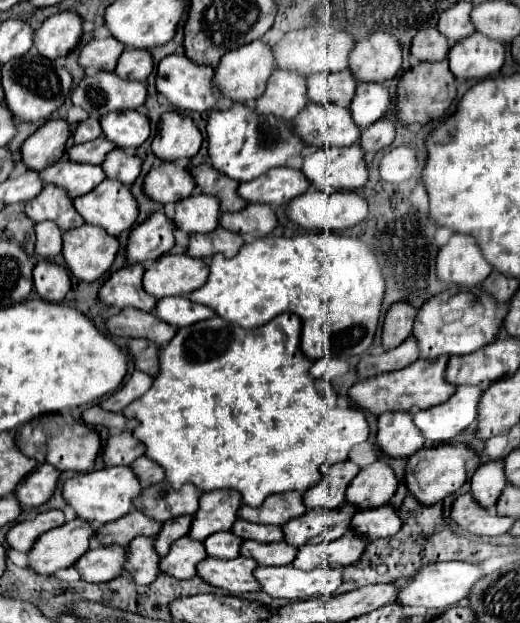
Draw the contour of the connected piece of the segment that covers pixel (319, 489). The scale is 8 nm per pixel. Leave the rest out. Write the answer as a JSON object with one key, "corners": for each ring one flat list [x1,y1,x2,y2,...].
{"corners":[[345,461,329,467,329,473,323,481,309,491,303,493,305,507,321,507,321,509,337,509,345,499,345,489,349,481,359,473,359,465]]}

